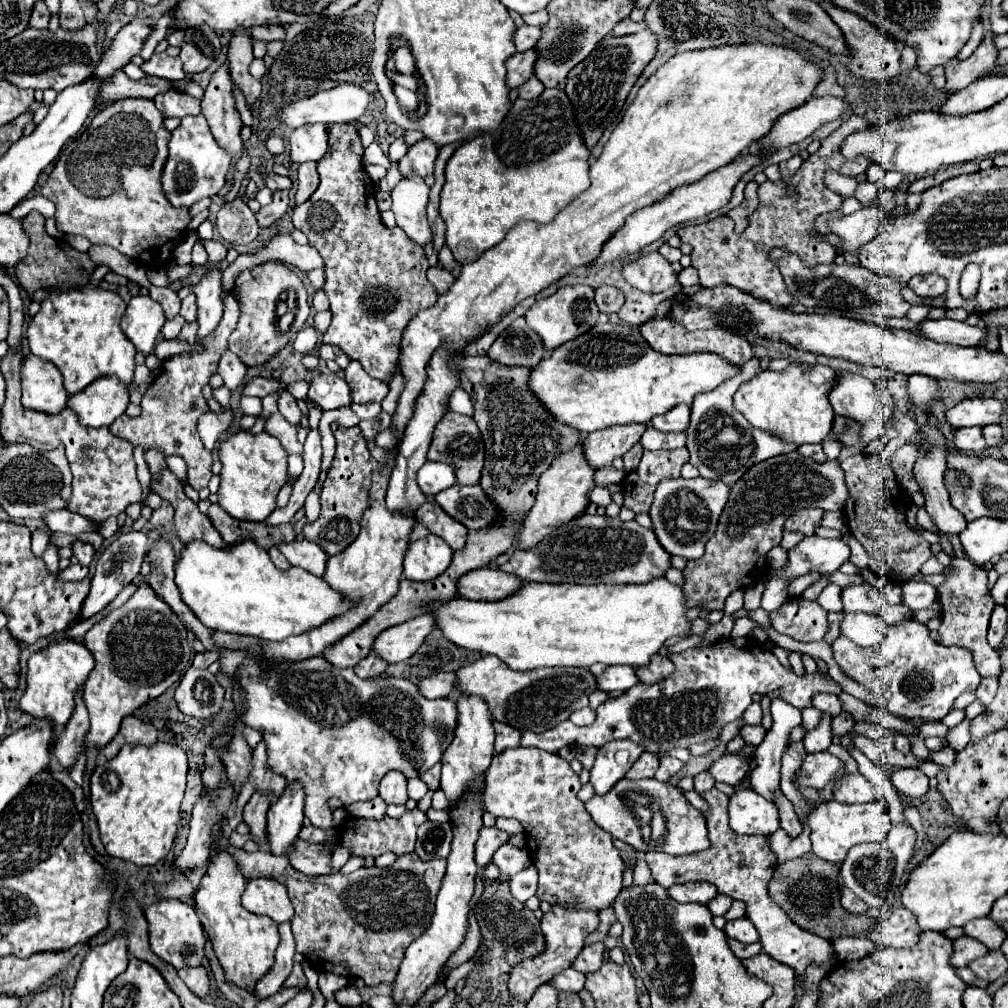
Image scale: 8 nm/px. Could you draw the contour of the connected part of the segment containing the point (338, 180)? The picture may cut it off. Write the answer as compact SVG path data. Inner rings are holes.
M352 124L330 126L330 148L318 162L320 186L308 202L292 210L292 224L296 230L308 236L310 246L320 252L326 264L326 282L322 290L330 298L332 324L324 332L322 342L340 346L352 360L360 362L372 378L390 382L398 362L398 344L402 330L418 310L434 304L438 300L438 294L426 278L428 260L424 250L410 242L408 236L400 232L400 228L386 228L380 222L380 212L374 200L374 186L362 166L362 152L364 148L360 144L360 136Z

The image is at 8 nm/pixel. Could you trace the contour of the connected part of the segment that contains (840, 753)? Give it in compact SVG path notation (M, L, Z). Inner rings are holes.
M831 744L827 749L831 754L842 759L845 763L846 771L845 774L860 774L858 771L852 771L852 760L851 755L842 747L840 744Z

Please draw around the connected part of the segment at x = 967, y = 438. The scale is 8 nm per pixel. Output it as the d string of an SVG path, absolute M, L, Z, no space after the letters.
M972 426L972 428L956 430L956 448L958 448L958 452L964 452L964 454L984 452L986 444L984 444L982 426Z

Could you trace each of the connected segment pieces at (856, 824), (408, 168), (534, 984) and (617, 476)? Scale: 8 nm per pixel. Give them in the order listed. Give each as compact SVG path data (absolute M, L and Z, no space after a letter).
M884 798L868 804L840 804L836 800L822 802L808 816L812 852L828 862L842 864L848 850L860 842L880 842L890 832L888 804Z
M424 138L424 140L416 142L414 146L410 146L408 154L400 160L400 174L402 176L418 174L422 178L426 174L432 174L436 156L438 156L438 146L432 140Z
M554 904L550 912L544 914L542 918L542 932L546 936L546 950L544 954L536 956L536 958L528 958L522 964L514 966L512 974L510 974L510 994L520 1000L526 1002L528 998L532 998L532 994L536 992L538 986L542 986L544 982L548 982L554 974L562 972L564 968L570 968L574 958L580 954L584 940L588 934L592 934L600 924L598 912L596 910L582 910L582 908L560 908L560 904Z
M614 466L608 468L600 468L596 470L596 484L598 486L608 486L608 484L620 484L624 480L626 472L624 470L616 470Z

